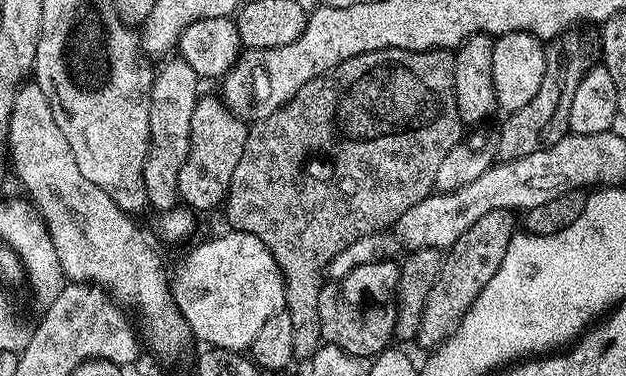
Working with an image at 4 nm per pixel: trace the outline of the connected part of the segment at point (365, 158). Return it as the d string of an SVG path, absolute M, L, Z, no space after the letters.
M376 50L375 52L367 52L355 56L351 60L347 60L343 64L339 64L334 70L328 70L323 76L319 76L315 80L311 80L307 84L303 84L303 88L299 88L299 92L291 100L287 100L287 104L283 104L283 108L279 108L275 112L271 112L271 116L267 116L263 120L252 123L249 126L249 135L243 144L243 156L239 156L239 164L235 168L235 176L231 176L231 184L229 185L228 195L223 203L223 211L229 217L229 226L235 230L242 230L251 236L255 236L263 243L264 246L271 252L271 256L277 261L277 267L281 273L285 275L285 309L284 313L291 316L291 344L295 347L293 353L294 359L308 360L323 344L321 336L321 325L319 324L319 292L323 285L323 277L321 273L329 266L329 261L332 258L337 258L342 253L348 251L351 244L355 244L355 240L359 240L368 234L375 234L384 231L384 226L392 227L404 214L411 208L415 208L415 204L419 204L423 199L429 197L435 190L435 175L439 172L440 166L443 164L447 152L451 152L451 148L455 148L455 144L461 141L463 137L463 123L459 116L459 108L455 104L455 76L453 75L453 54L447 50Z

